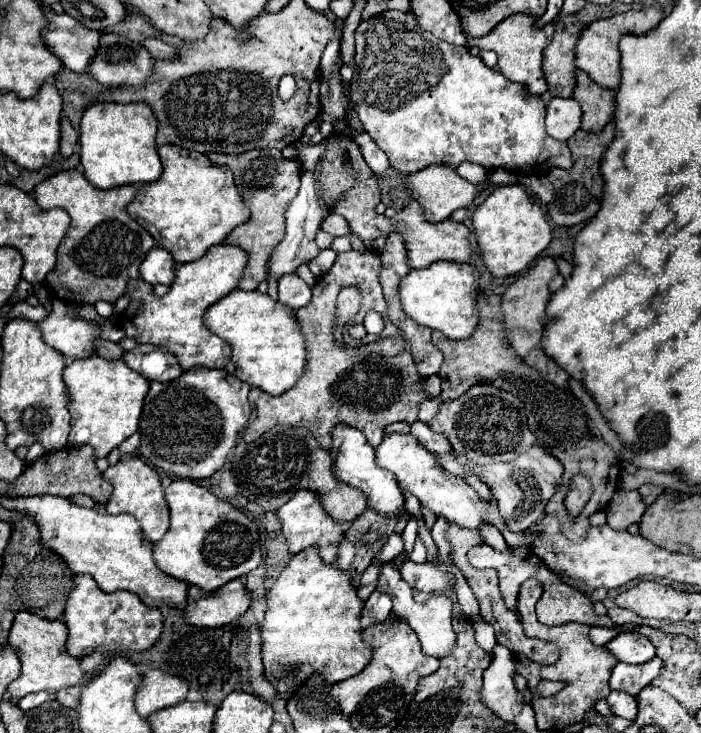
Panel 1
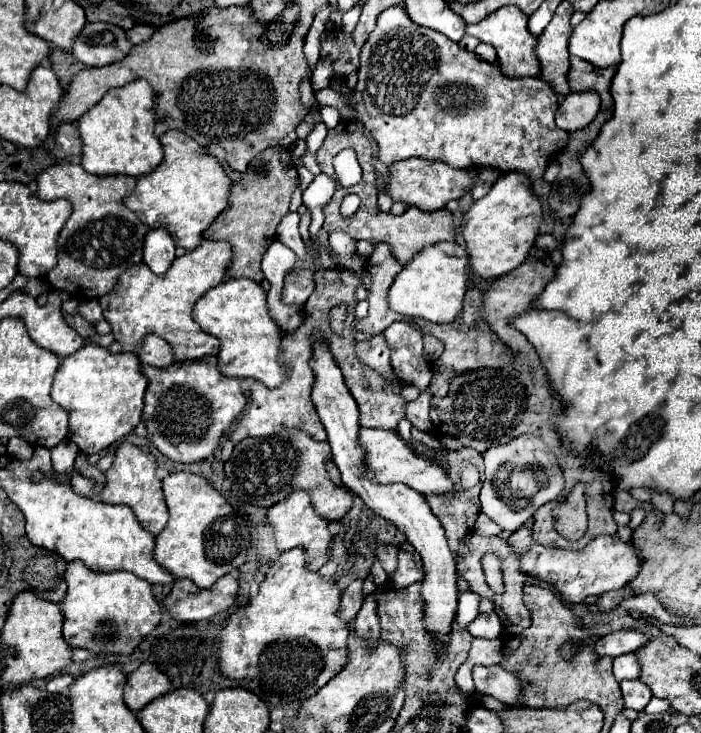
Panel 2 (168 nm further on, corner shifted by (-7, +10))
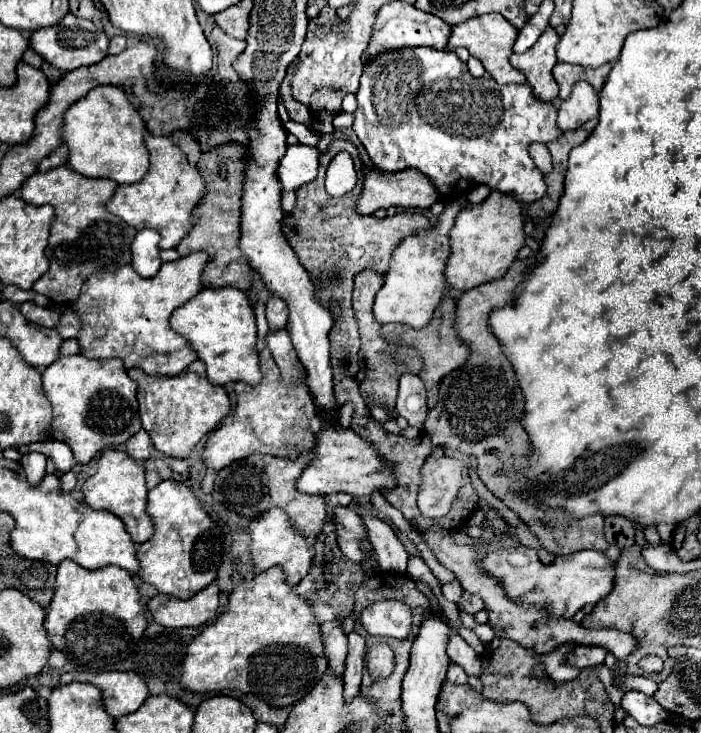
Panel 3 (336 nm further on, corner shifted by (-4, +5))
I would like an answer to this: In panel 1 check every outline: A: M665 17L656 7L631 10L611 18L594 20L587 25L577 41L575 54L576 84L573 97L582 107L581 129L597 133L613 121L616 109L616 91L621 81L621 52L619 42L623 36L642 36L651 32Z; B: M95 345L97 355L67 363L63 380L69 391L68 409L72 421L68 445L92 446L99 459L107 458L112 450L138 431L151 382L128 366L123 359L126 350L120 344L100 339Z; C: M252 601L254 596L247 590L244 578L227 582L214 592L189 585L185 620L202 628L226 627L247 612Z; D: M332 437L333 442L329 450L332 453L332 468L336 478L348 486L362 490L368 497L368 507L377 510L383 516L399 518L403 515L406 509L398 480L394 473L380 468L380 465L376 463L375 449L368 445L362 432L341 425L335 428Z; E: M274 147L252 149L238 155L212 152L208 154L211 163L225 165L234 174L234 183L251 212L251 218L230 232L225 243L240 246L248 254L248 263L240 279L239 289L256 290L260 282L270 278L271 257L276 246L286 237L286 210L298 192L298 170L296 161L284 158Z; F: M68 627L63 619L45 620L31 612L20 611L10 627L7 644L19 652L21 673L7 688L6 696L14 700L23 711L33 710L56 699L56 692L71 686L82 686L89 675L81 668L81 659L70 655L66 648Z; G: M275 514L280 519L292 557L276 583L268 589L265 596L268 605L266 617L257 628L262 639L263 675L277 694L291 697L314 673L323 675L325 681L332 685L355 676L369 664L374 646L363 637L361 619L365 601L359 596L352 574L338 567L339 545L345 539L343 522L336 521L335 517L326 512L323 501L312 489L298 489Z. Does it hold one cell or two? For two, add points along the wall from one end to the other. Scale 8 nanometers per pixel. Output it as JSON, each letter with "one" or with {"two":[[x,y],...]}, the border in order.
{"A":{"two":[[577,69],[582,69],[602,87],[615,91]]},"B":{"two":[[96,355],[108,359],[122,359]]},"C":"one","D":"one","E":"one","F":{"two":[[54,695],[42,690],[14,700]]},"G":{"two":[[292,555],[309,545],[314,545],[318,549],[319,555],[325,561],[336,561]]}}

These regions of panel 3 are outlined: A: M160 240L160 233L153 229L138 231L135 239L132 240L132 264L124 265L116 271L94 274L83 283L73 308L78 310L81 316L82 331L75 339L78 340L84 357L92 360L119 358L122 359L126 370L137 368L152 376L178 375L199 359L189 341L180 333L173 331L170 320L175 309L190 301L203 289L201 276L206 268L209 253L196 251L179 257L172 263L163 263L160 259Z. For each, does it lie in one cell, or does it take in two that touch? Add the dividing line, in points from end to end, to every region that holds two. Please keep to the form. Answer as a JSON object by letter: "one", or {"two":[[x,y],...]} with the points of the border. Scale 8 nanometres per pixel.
{"A":{"two":[[163,263],[155,275],[148,277],[139,274],[131,264]]}}

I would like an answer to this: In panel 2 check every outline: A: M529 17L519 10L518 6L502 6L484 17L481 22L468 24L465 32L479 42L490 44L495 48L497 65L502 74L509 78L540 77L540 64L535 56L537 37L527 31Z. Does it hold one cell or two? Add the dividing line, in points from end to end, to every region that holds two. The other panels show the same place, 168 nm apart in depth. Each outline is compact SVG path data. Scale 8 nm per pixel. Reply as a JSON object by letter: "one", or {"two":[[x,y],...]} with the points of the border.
{"A":"one"}

